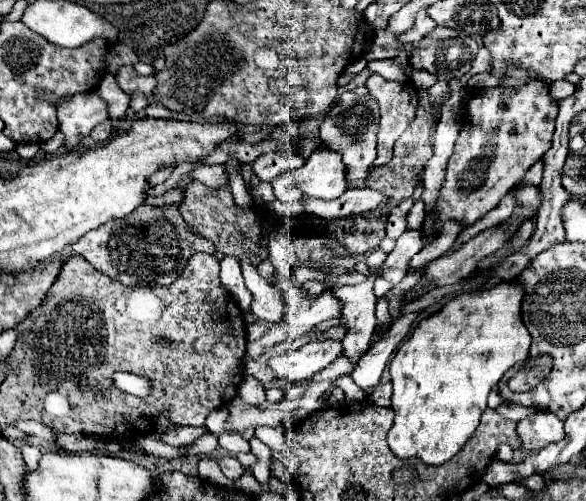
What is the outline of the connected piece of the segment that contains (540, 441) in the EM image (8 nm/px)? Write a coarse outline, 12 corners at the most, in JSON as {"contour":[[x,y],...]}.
{"contour":[[550,412],[518,422],[524,450],[540,450],[564,436],[564,422]]}

